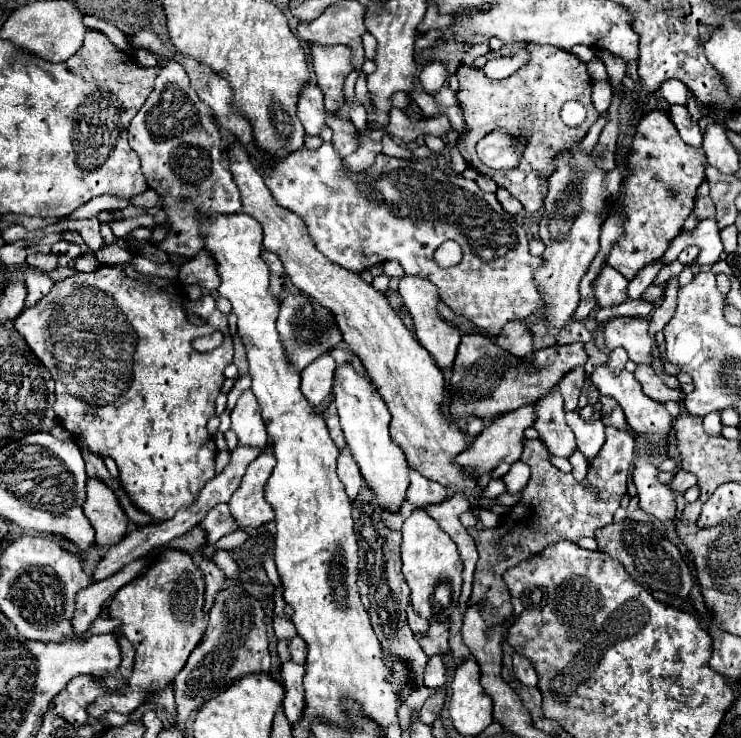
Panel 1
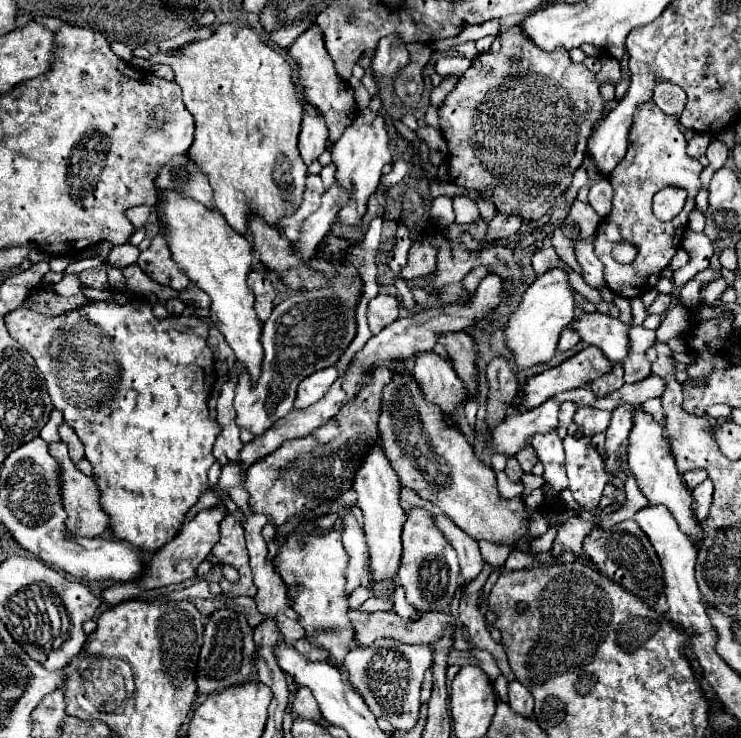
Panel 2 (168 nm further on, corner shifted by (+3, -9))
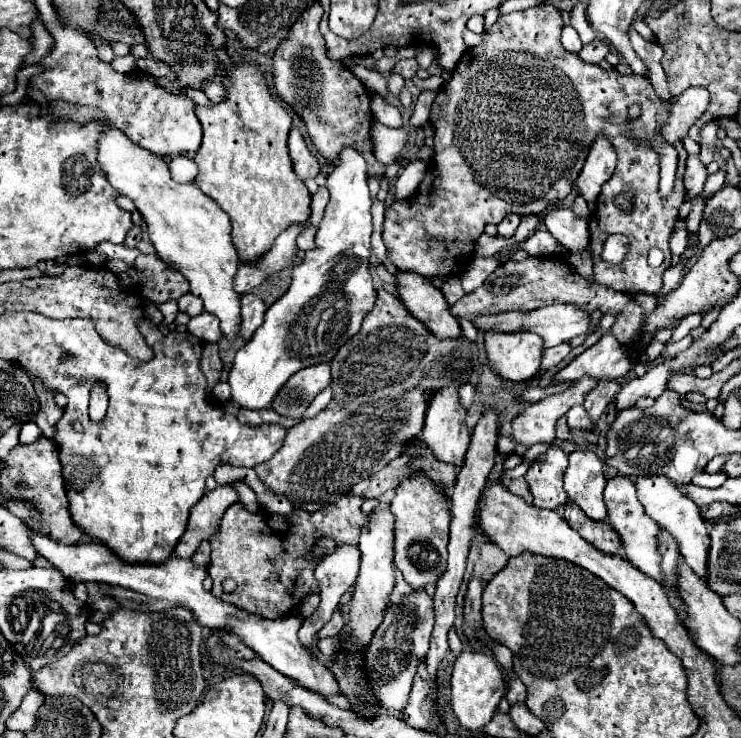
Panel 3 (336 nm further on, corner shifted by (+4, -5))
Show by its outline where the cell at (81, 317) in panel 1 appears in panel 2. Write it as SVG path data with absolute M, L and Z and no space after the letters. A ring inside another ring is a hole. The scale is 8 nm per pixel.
M90 299L90 301L86 301L86 305L80 305L78 309L72 309L70 313L62 313L58 317L46 317L46 315L34 313L32 309L26 309L26 307L14 309L6 315L6 327L8 327L10 335L34 357L38 369L42 371L42 375L46 379L46 389L48 389L48 395L52 397L52 405L62 411L64 423L68 423L76 431L80 441L84 443L86 459L94 465L94 471L96 471L94 479L102 491L102 507L110 515L112 533L118 539L126 539L144 551L156 551L162 545L166 545L168 541L172 541L176 537L176 533L180 531L184 513L198 501L200 493L204 489L208 489L206 473L208 473L210 465L214 463L212 445L214 445L216 435L220 433L220 427L214 421L210 423L210 415L208 415L208 407L206 407L206 397L210 397L210 391L212 391L212 385L216 379L216 373L214 373L216 359L214 359L212 349L206 345L208 323L196 315L192 315L192 317L170 315L166 319L158 319L152 313L152 307L148 303L136 301L136 299L128 299L126 305L120 305L116 301Z

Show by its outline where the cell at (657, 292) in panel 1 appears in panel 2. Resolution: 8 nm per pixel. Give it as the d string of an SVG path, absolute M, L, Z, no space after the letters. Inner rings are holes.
M686 231L682 247L690 253L690 261L684 267L680 267L678 271L674 271L674 277L670 279L674 289L678 289L686 281L690 281L698 271L704 271L710 265L710 257L714 253L712 251L712 241L704 233Z

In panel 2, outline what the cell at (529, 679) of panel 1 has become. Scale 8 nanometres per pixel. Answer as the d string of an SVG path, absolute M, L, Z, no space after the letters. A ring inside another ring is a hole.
M516 679L508 683L508 689L510 689L510 707L516 713L520 713L520 715L530 717L532 709L534 709L534 697L532 697L532 693L520 681L516 681Z

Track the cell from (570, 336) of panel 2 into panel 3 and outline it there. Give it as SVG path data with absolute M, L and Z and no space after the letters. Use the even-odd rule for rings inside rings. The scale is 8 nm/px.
M563 343L563 345L557 345L557 347L551 347L551 349L545 349L543 357L541 357L541 369L539 369L539 375L557 367L571 351L571 345L569 343Z

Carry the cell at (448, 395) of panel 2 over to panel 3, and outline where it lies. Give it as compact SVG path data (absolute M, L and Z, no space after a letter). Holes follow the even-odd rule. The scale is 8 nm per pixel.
M447 387L443 391L437 391L429 397L427 401L427 417L425 417L425 427L423 427L423 441L425 445L433 451L433 455L439 459L439 461L445 461L445 463L453 463L457 467L463 465L463 459L465 459L465 453L467 453L467 447L469 447L469 441L471 441L471 433L469 429L465 427L465 409L461 407L459 403L459 397L457 397L457 387Z

